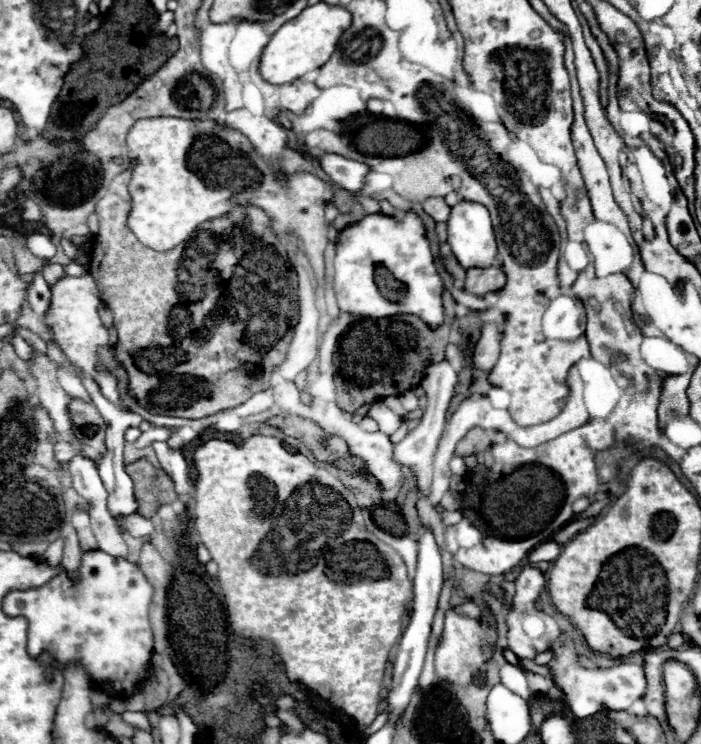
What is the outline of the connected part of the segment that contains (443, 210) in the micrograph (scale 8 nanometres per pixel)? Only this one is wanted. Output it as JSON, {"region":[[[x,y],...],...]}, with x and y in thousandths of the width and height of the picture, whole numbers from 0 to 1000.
{"region":[[[611,266],[602,272],[602,280],[611,290],[619,293],[619,298],[636,298],[642,277],[631,266]]]}

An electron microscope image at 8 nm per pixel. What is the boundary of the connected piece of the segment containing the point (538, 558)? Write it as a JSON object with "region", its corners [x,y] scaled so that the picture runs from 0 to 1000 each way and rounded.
{"region":[[[785,726],[785,728],[776,728],[776,731],[765,734],[765,737],[759,739],[759,745],[753,747],[753,753],[756,753],[756,758],[762,758],[762,755],[773,755],[773,753],[790,755],[793,747],[796,747],[796,742],[799,742],[799,731],[790,728],[790,726]]]}

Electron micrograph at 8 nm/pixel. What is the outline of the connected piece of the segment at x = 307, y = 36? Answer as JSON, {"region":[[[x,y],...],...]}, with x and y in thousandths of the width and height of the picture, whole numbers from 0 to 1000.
{"region":[[[462,3],[437,8],[419,27],[402,32],[399,40],[379,59],[368,89],[371,102],[385,113],[408,113],[434,102],[437,97],[454,94],[468,83],[468,78],[479,67],[488,43],[499,35],[499,30],[502,22],[488,8],[468,8]]]}

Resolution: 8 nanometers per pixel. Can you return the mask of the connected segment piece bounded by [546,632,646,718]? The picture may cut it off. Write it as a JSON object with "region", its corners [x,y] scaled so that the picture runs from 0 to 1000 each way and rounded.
{"region":[[[799,849],[782,874],[787,876],[787,887],[779,892],[785,901],[785,911],[790,922],[805,933],[807,946],[819,960],[819,965],[839,965],[859,954],[896,954],[902,944],[907,944],[922,927],[919,898],[913,892],[887,890],[870,898],[847,898],[847,901],[833,898],[827,892],[822,866],[816,855],[810,855],[807,849]]]}

